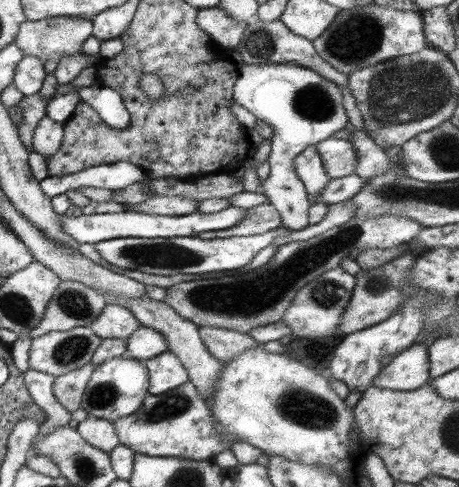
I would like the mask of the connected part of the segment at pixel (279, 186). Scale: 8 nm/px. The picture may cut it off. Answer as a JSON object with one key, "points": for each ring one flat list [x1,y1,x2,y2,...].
{"points":[[269,63,267,65,237,65,237,78,232,88,232,99,243,106,257,120,271,127,271,150,267,157,269,174,259,182,259,193,265,195,280,216,282,230,299,230,309,224,309,199,303,183,293,169,293,158,308,146,331,137,333,132,348,124,342,106,342,93,335,83,325,79,307,67,293,63]]}

